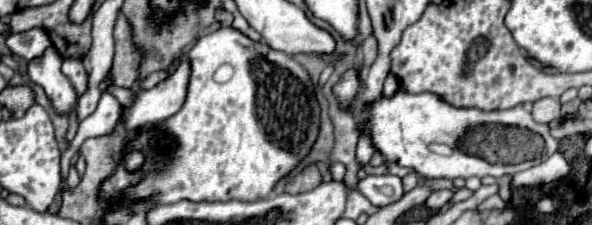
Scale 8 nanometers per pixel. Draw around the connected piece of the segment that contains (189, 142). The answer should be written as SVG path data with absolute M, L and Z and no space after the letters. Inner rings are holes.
M222 27L222 29L218 29L216 33L210 33L210 35L202 37L202 39L194 45L194 49L188 53L188 59L190 59L190 63L192 63L192 75L190 75L190 85L188 85L186 101L184 101L182 109L180 109L176 115L172 115L170 119L166 119L164 123L160 123L160 127L162 127L164 131L172 133L172 137L176 139L176 147L174 147L172 153L166 155L166 157L164 157L164 155L156 155L154 161L148 163L148 167L144 167L142 183L138 183L136 187L128 189L126 195L134 197L134 199L146 199L146 197L150 197L150 199L154 199L156 203L176 203L176 201L184 201L184 199L186 199L186 201L194 201L194 203L202 203L202 201L204 201L204 203L212 203L212 201L234 201L234 199L238 199L238 201L258 201L258 199L270 197L272 191L274 191L274 185L276 185L282 177L286 177L288 173L292 173L292 171L298 167L298 163L312 151L312 147L314 147L314 143L316 143L316 139L318 139L318 133L320 133L320 103L318 103L316 95L312 93L314 83L312 83L310 73L308 73L300 63L296 63L290 55L286 55L286 53L282 53L282 51L280 51L280 53L278 53L278 51L272 51L266 43L264 43L264 45L262 45L262 41L256 43L256 41L248 39L246 35L242 35L240 31L236 31L236 29L232 29L232 27ZM224 63L232 65L232 67L234 67L234 73L232 73L230 81L218 83L218 81L214 81L214 73L216 73L216 69L218 69L220 65L224 65Z

